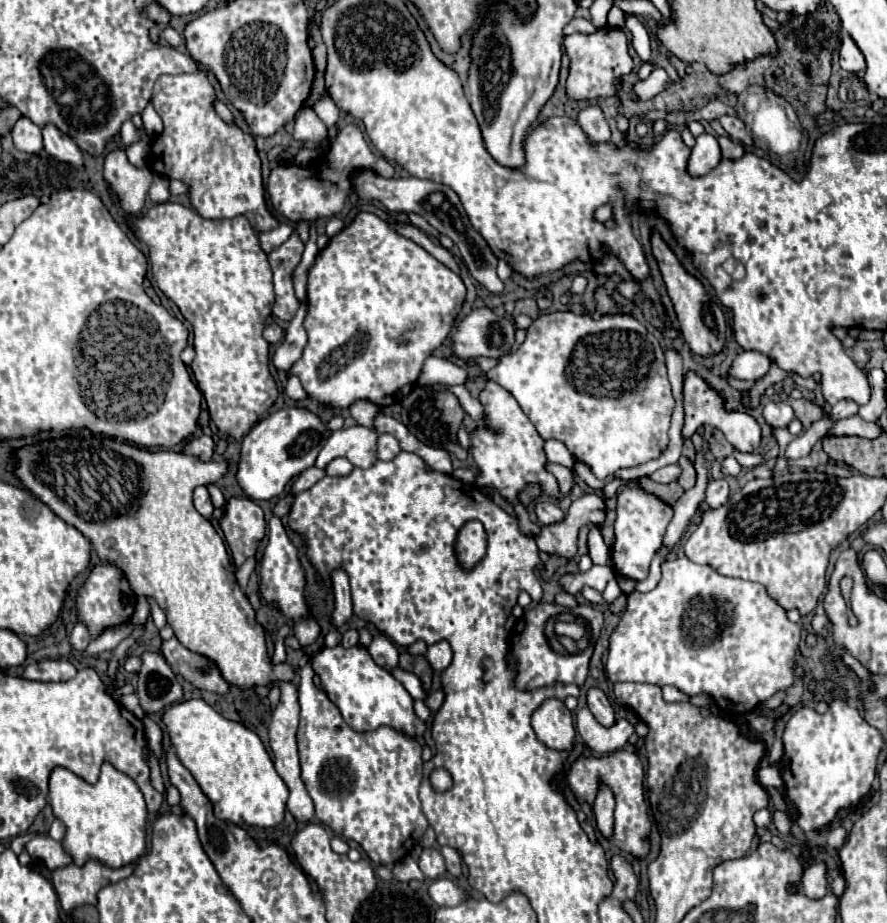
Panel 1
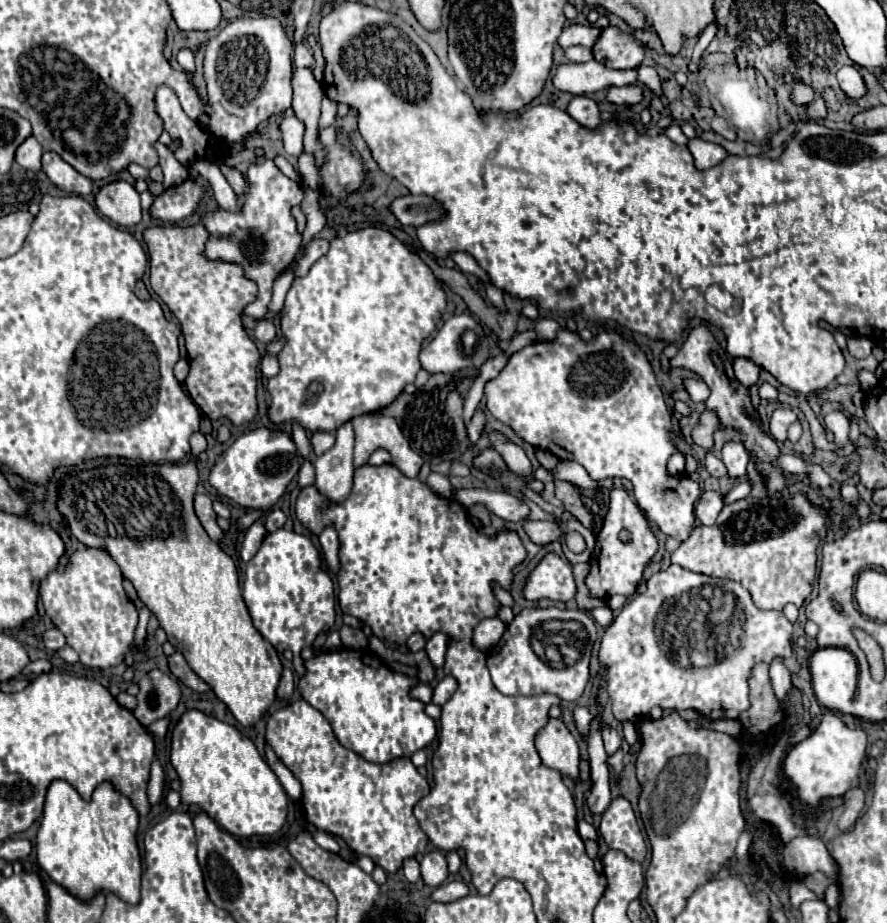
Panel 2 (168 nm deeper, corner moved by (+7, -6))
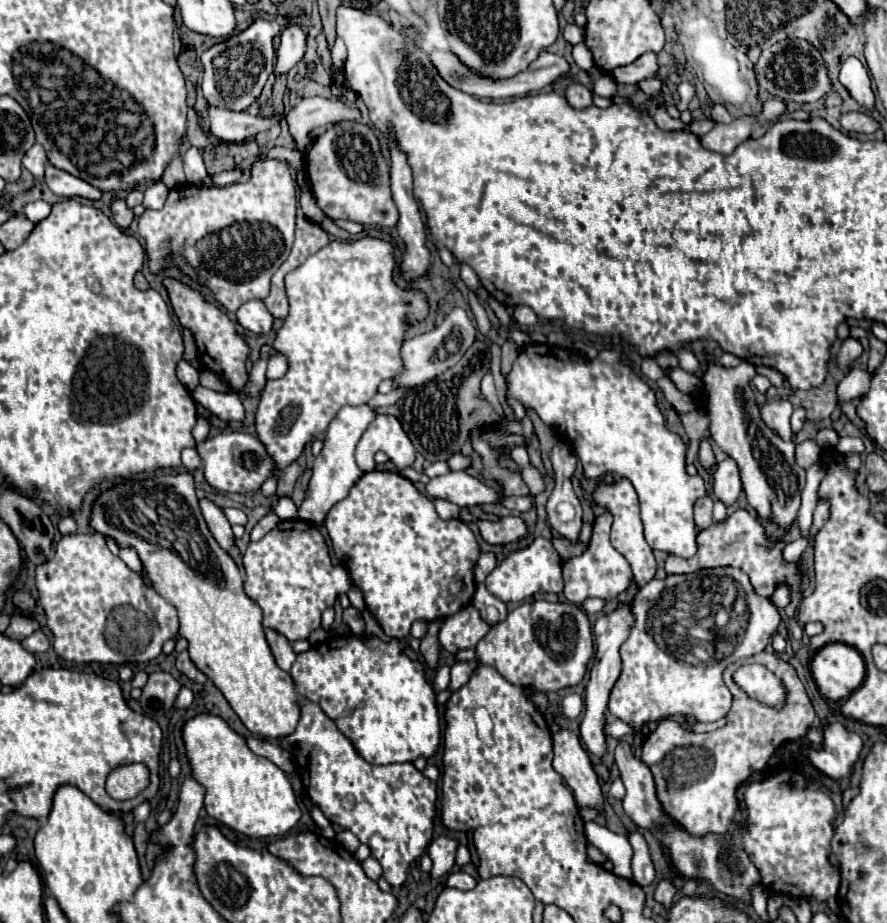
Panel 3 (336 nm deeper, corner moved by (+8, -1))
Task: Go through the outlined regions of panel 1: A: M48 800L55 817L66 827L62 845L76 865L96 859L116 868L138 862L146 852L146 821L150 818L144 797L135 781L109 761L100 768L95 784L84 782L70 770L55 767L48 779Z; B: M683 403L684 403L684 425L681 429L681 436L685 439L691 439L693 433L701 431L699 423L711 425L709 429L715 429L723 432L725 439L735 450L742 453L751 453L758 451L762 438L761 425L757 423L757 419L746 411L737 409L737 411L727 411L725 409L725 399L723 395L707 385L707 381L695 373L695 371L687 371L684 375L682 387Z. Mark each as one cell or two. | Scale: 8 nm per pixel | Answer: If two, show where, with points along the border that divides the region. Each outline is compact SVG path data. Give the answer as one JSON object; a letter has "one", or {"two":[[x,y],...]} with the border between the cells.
{"A":"one","B":"one"}

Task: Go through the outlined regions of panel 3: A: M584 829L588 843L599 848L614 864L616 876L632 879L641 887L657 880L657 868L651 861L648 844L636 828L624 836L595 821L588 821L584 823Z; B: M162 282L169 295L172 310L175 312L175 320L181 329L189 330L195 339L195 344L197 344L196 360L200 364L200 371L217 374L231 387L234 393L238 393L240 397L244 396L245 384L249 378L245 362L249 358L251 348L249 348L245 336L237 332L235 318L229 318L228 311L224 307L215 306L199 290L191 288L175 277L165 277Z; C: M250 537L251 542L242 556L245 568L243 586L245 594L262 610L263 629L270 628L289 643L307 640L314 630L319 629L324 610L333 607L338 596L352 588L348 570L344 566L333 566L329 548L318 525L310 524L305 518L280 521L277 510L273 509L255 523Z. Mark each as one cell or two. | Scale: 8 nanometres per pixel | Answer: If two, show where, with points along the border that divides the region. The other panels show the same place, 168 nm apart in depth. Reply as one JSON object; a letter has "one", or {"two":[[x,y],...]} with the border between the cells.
{"A":{"two":[[627,836],[633,852],[631,858],[632,878]]},"B":"one","C":{"two":[[279,520],[272,529],[257,540],[251,541]]}}

